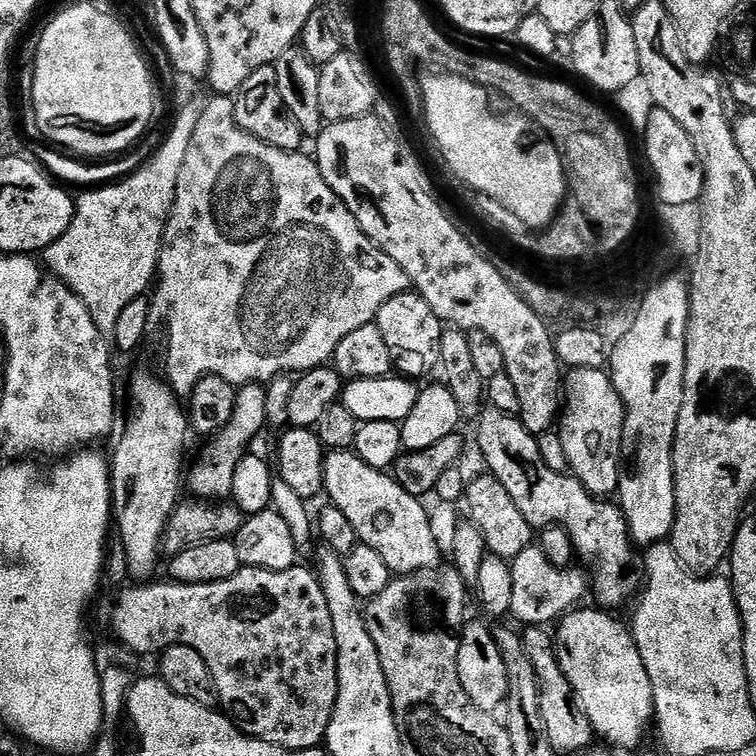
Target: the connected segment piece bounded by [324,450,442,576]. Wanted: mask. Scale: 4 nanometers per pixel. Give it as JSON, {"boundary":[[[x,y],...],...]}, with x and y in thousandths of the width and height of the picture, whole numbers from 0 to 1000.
{"boundary":[[[435,597],[429,606],[429,651],[439,660],[435,661],[438,671],[458,680],[463,696],[468,696],[472,716],[489,722],[489,728],[496,728],[505,743],[511,743],[511,749],[516,749],[516,754],[524,762],[540,762],[545,757],[562,757],[583,750],[585,726],[574,712],[573,687],[566,685],[565,675],[556,668],[560,667],[557,657],[545,656],[537,648],[532,648],[522,628],[495,616],[484,616],[484,611],[479,611],[479,606],[474,606],[470,597]]]}

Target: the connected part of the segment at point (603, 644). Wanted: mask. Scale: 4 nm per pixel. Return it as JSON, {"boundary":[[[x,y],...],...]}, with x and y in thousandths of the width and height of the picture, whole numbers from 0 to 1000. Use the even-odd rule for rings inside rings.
{"boundary":[[[787,803],[771,804],[753,808],[734,827],[735,869],[780,950],[784,970],[811,991],[841,989],[864,962],[868,944],[860,892],[849,881],[849,865],[844,865],[835,835],[810,816],[813,813]]]}

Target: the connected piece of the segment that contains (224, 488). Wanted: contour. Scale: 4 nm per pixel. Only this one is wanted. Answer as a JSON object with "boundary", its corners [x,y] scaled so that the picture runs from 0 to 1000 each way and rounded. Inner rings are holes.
{"boundary":[[[324,508],[313,517],[310,532],[310,548],[304,548],[304,556],[299,563],[274,583],[270,599],[259,608],[254,626],[247,626],[246,646],[254,649],[255,657],[270,664],[296,664],[303,660],[310,648],[310,622],[315,622],[315,611],[329,602],[333,586],[339,575],[348,569],[349,561],[356,560],[352,548],[353,512],[349,508]]]}

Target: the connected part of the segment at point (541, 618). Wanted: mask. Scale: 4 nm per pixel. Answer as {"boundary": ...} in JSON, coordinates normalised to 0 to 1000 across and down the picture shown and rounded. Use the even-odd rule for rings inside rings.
{"boundary":[[[705,720],[675,745],[680,783],[677,784],[673,813],[690,823],[689,827],[697,829],[729,827],[754,806],[766,800],[772,786],[776,787],[776,761],[769,753],[762,754],[763,750],[759,749],[747,753],[733,750],[710,721]]]}

